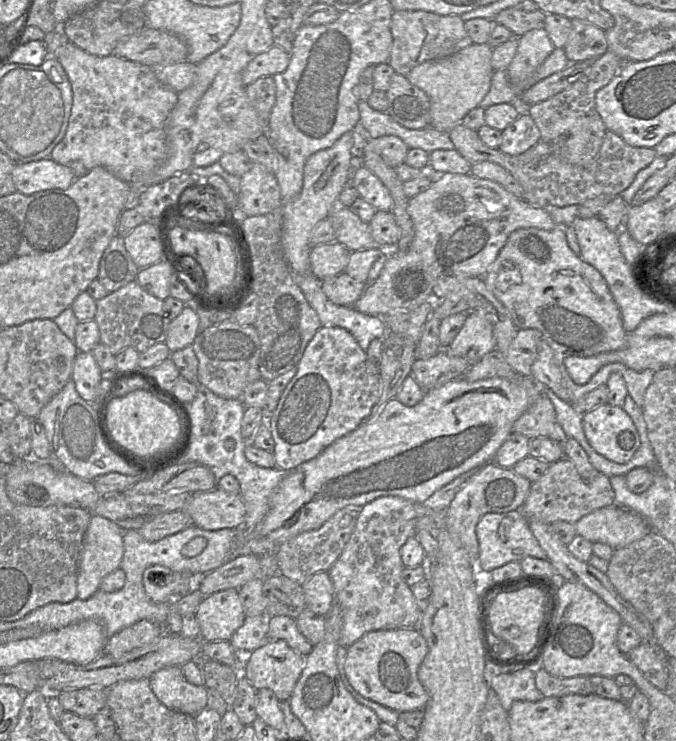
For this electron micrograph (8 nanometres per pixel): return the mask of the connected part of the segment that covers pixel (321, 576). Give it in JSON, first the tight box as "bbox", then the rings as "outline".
{"bbox":[303,572,334,616],"outline":[[[327,572],[312,575],[303,585],[306,607],[320,616],[326,616],[334,603],[334,589]]]}

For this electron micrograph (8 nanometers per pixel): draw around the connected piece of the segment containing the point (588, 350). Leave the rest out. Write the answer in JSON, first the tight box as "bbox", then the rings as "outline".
{"bbox":[484,224,655,408],"outline":[[[557,224],[552,230],[528,227],[513,231],[484,275],[485,285],[506,307],[518,330],[535,329],[541,333],[542,338],[553,351],[555,362],[560,369],[564,385],[570,394],[570,403],[573,406],[577,405],[589,392],[601,385],[606,385],[612,373],[619,373],[626,383],[628,395],[642,408],[645,392],[655,374],[654,370],[635,371],[622,363],[610,363],[600,368],[586,384],[579,385],[573,381],[565,366],[567,357],[590,357],[619,350],[624,347],[627,339],[619,307],[614,301],[605,279],[598,270],[571,250],[567,242],[566,229],[565,224]]]}

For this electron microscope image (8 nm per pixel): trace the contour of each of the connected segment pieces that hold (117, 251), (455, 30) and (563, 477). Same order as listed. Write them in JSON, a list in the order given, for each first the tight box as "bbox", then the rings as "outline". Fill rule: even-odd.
[{"bbox":[97,234,139,293],"outline":[[[115,234],[99,263],[97,279],[110,293],[136,279],[139,268],[124,245],[124,237]]]},{"bbox":[388,11,473,76],"outline":[[[394,11],[391,17],[392,46],[388,64],[394,73],[407,76],[417,65],[451,56],[473,44],[458,15],[438,15],[427,11]]]},{"bbox":[521,457,615,525],"outline":[[[563,457],[550,464],[545,474],[532,483],[521,511],[532,521],[550,525],[558,521],[575,524],[582,517],[615,504],[615,493],[608,476],[597,473],[595,477],[586,480],[579,474],[574,463]]]}]

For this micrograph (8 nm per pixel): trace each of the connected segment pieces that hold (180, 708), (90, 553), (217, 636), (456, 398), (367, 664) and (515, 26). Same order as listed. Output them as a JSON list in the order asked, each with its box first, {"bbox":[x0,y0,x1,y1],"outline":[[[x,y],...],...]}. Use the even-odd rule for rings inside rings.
[{"bbox":[150,666,207,717],"outline":[[[167,666],[153,673],[150,687],[168,709],[195,717],[207,706],[207,688],[189,683],[181,666]]]},{"bbox":[77,514,124,599],"outline":[[[92,514],[84,535],[77,571],[77,599],[93,596],[104,577],[118,569],[124,554],[123,530],[115,522]]]},{"bbox":[195,588,246,642],"outline":[[[236,588],[204,597],[195,615],[204,642],[230,641],[246,619],[239,590]]]},{"bbox":[257,377,530,543],"outline":[[[463,377],[452,380],[445,385],[434,388],[424,394],[423,399],[413,407],[402,404],[397,398],[391,399],[371,423],[362,423],[354,431],[335,440],[325,448],[317,457],[301,463],[279,483],[271,499],[269,510],[264,519],[257,526],[257,534],[268,538],[271,542],[280,543],[297,536],[300,533],[318,529],[338,510],[347,506],[363,507],[371,501],[385,496],[396,496],[415,503],[427,501],[437,490],[457,478],[458,476],[474,472],[483,465],[494,462],[496,452],[503,442],[512,433],[514,422],[527,410],[530,405],[530,398],[526,390],[508,379],[493,377],[474,382],[467,381]]]},{"bbox":[344,628,429,713],"outline":[[[413,628],[370,631],[348,647],[344,670],[350,685],[364,698],[399,713],[423,710],[429,695],[418,679],[418,669],[427,653],[426,640]]]},{"bbox":[493,7,546,37],"outline":[[[510,7],[499,12],[493,19],[494,24],[508,28],[515,37],[534,30],[543,29],[546,14],[540,10],[527,12],[518,7]]]}]

